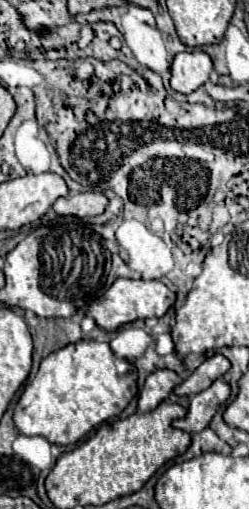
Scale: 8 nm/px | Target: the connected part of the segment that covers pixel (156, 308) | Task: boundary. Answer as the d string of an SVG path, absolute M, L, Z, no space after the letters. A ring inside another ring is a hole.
M117 278L113 286L99 298L95 300L87 316L91 316L99 328L107 332L115 332L119 326L135 322L135 320L145 320L145 318L161 318L175 302L175 292L171 292L163 282L157 280L129 280L129 278Z

